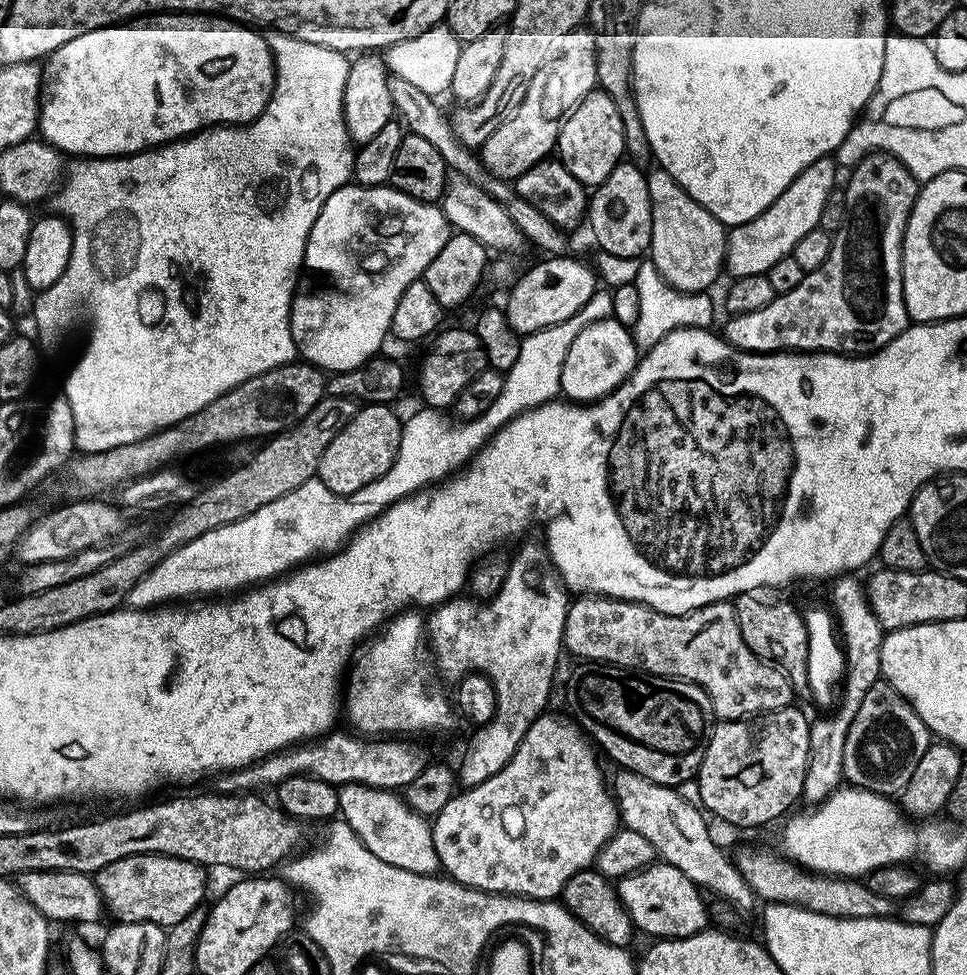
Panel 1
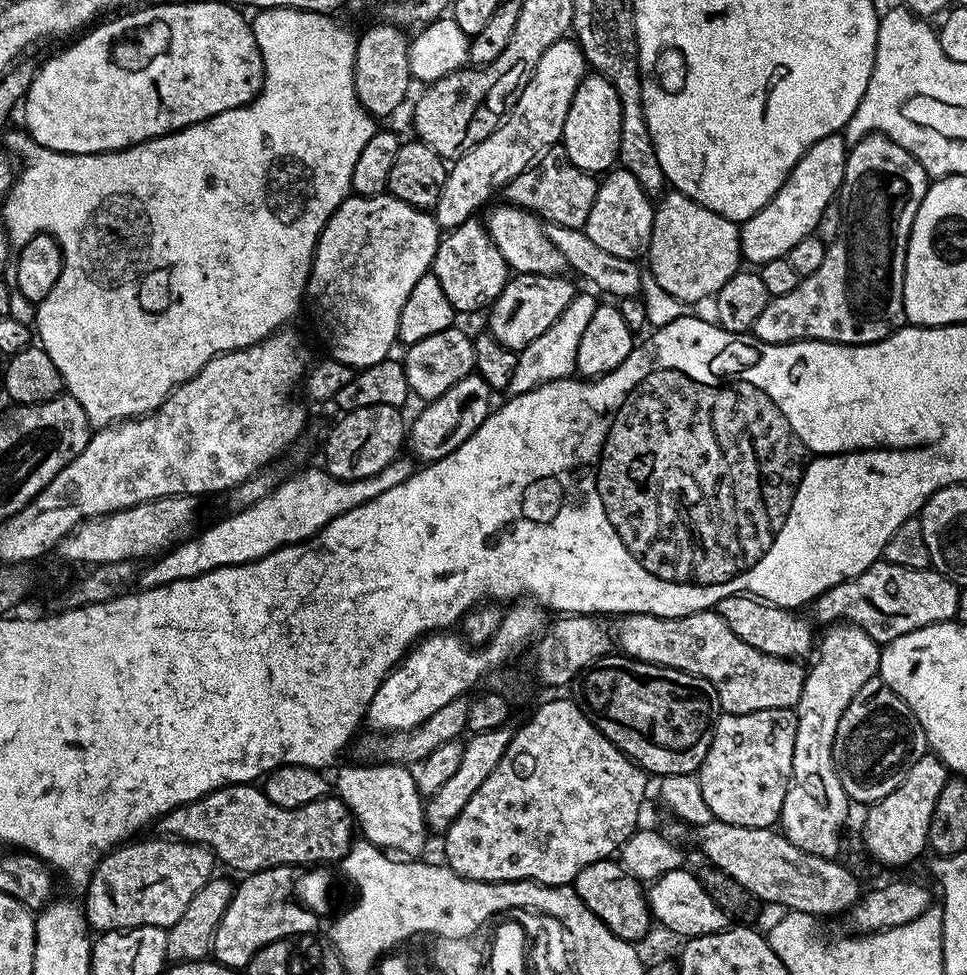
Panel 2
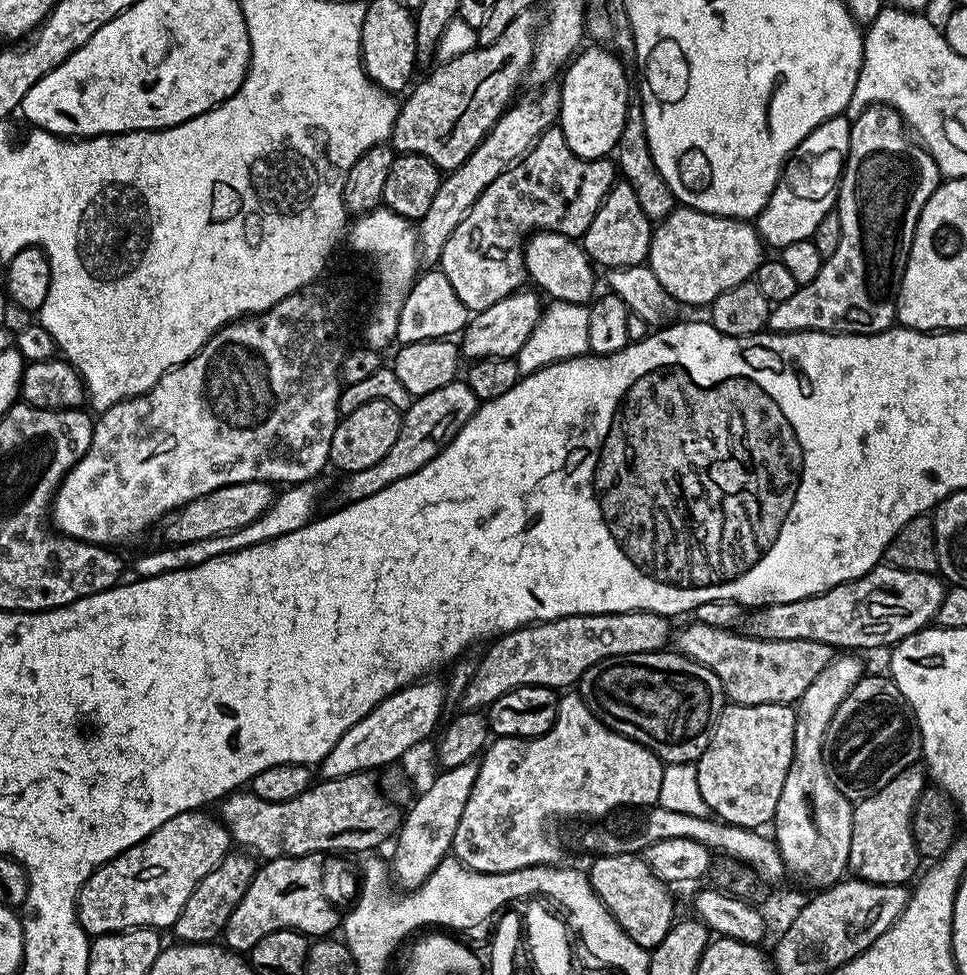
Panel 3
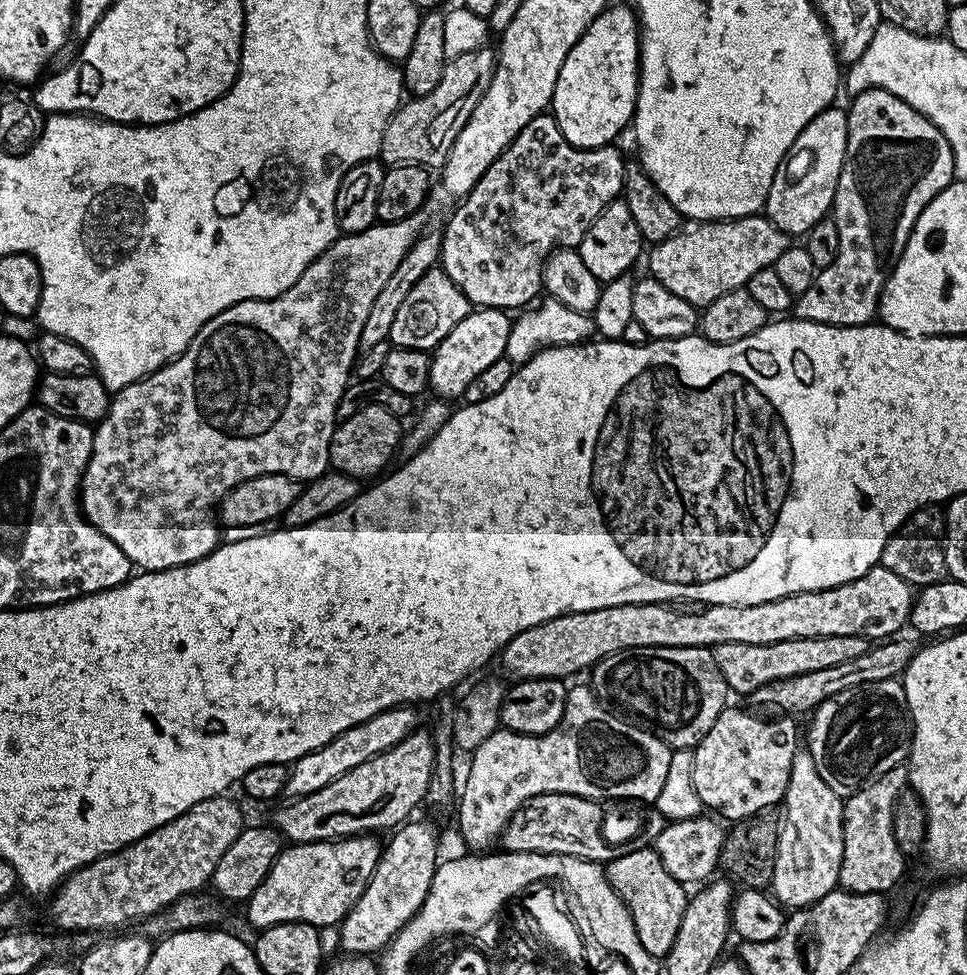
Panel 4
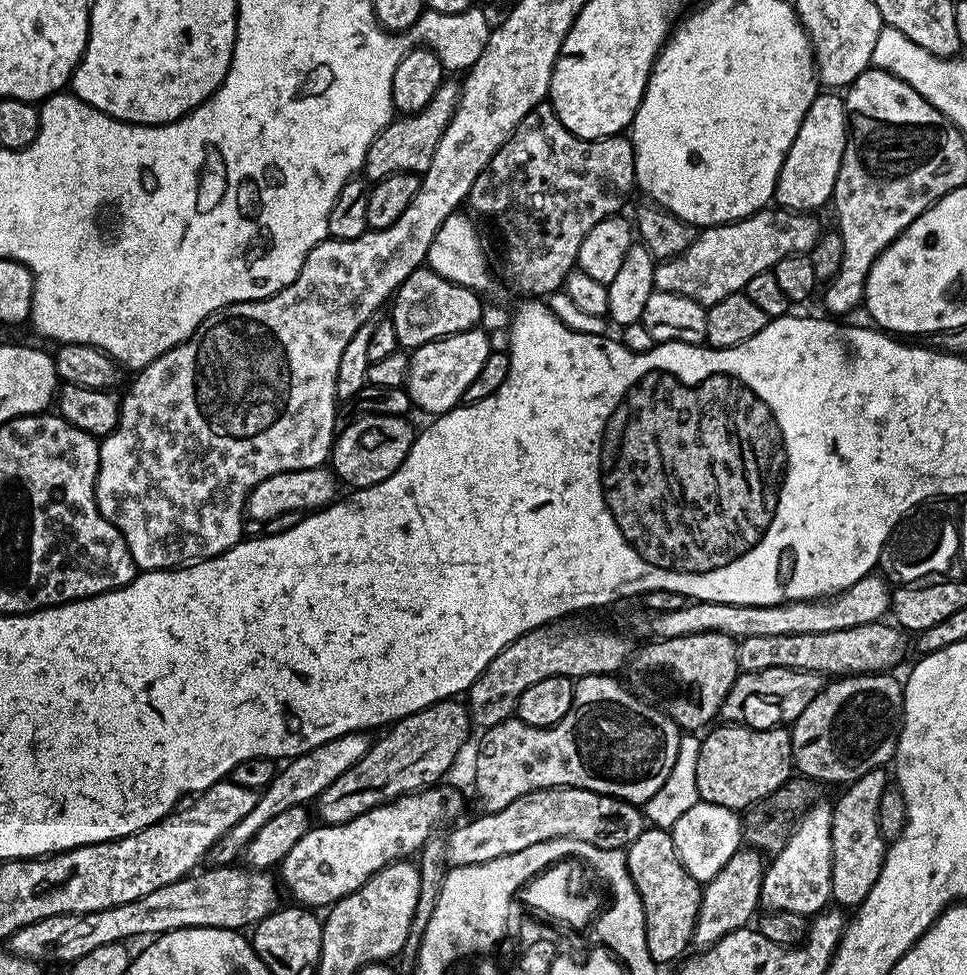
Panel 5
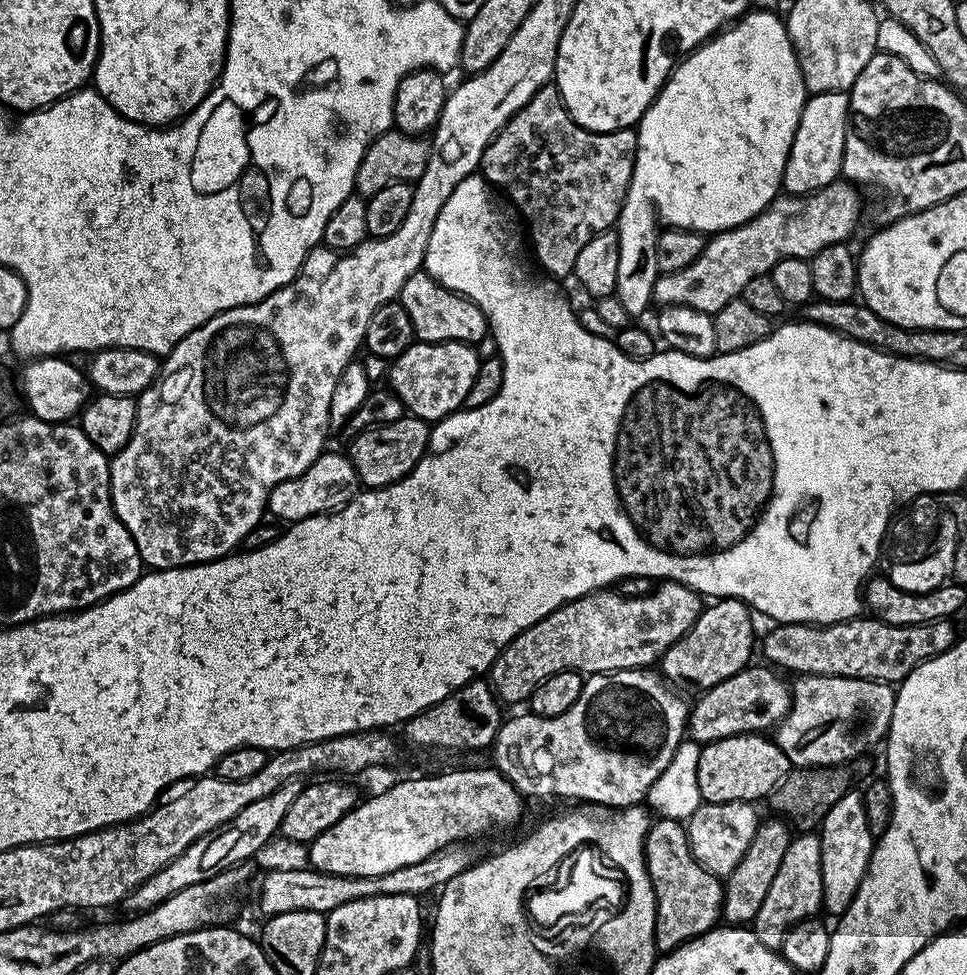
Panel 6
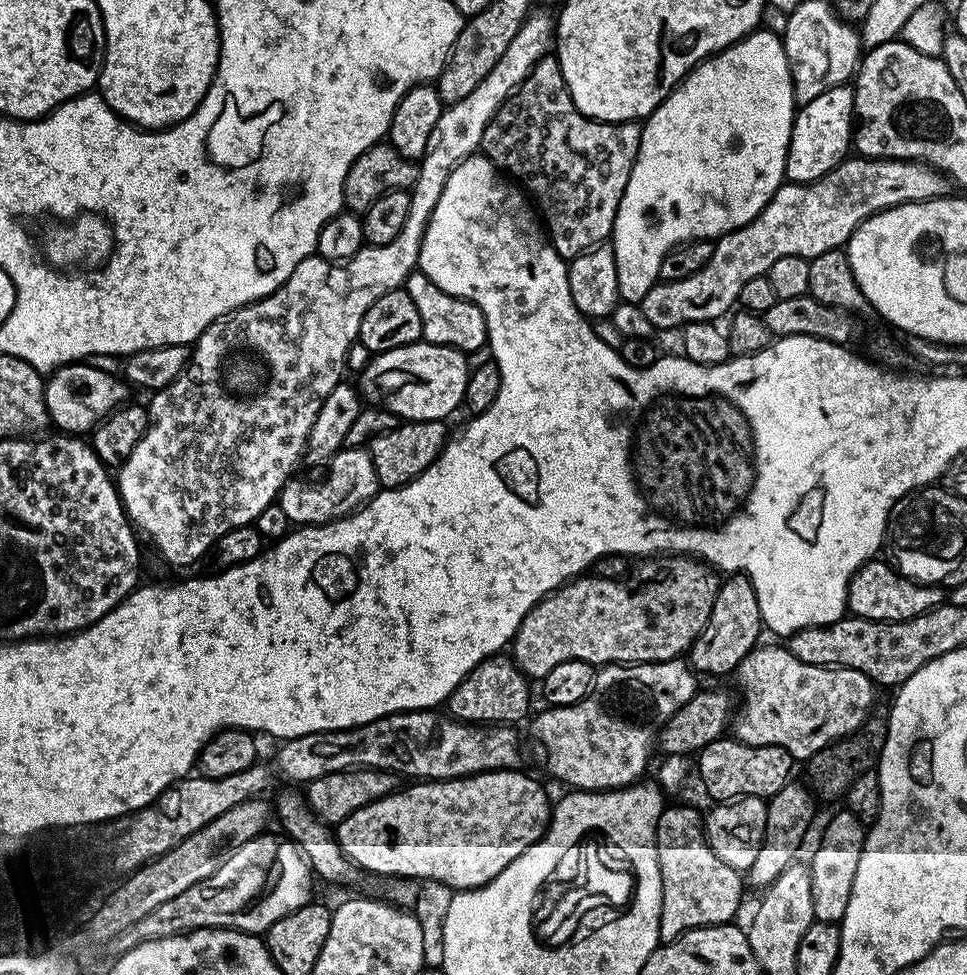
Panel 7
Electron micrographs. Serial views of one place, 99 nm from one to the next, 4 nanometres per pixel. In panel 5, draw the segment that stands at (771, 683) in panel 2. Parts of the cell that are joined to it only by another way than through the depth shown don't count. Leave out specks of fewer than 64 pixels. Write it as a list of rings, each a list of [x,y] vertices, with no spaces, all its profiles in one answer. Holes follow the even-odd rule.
[[[888,622],[850,626],[850,630],[828,630],[826,634],[774,634],[774,638],[751,636],[736,645],[736,667],[740,672],[793,668],[818,672],[828,678],[884,674],[895,664],[903,662],[907,648],[909,651],[909,637]]]

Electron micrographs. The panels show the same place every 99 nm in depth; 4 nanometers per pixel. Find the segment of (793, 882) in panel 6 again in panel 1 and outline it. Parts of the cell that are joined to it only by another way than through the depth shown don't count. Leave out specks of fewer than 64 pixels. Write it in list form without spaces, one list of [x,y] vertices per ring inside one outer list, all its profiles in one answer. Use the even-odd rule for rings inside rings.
[[[852,574],[835,577],[832,588],[832,606],[835,627],[842,641],[846,671],[842,679],[844,697],[839,697],[838,703],[829,711],[829,716],[821,720],[813,719],[809,723],[810,750],[808,751],[808,769],[804,779],[805,801],[815,806],[829,796],[831,792],[841,787],[844,767],[842,754],[846,746],[846,734],[850,730],[850,722],[854,722],[854,714],[858,714],[858,706],[862,706],[862,698],[866,698],[866,690],[881,679],[880,651],[886,635],[886,629],[874,618],[874,610],[868,604],[868,593],[865,585],[856,581]],[[840,702],[840,705],[838,705]],[[837,707],[837,708],[836,708]],[[836,708],[836,709],[835,709]]]

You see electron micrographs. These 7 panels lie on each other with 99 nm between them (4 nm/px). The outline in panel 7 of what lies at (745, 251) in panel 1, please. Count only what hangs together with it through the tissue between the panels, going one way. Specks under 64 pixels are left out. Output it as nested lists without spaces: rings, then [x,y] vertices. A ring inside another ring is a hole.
[[[839,84],[826,94],[818,94],[814,102],[803,105],[797,111],[795,120],[792,121],[792,137],[790,146],[786,154],[786,166],[784,175],[793,184],[809,184],[812,180],[822,178],[834,166],[838,166],[840,161],[849,155],[850,145],[854,140],[854,91],[848,84]]]

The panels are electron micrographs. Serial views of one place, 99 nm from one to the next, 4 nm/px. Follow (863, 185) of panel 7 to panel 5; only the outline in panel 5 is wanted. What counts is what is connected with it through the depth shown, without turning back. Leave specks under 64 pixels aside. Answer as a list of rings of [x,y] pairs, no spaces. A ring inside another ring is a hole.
[[[765,206],[744,220],[733,220],[731,224],[714,224],[705,227],[697,235],[696,241],[682,254],[678,254],[678,258],[661,260],[656,264],[652,279],[655,291],[682,294],[705,306],[721,302],[728,295],[743,293],[746,282],[750,282],[754,274],[769,271],[782,258],[806,254],[810,251],[822,231],[822,225],[815,220],[816,218],[815,215],[806,212],[790,212],[779,206]]]

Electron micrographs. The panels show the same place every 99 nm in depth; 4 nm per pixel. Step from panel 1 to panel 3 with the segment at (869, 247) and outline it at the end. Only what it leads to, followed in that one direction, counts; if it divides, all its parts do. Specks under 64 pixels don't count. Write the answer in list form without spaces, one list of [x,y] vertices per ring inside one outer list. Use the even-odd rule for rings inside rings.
[[[870,104],[862,114],[858,114],[851,121],[850,130],[850,150],[844,163],[844,172],[840,175],[840,190],[836,194],[836,207],[834,211],[842,222],[842,238],[838,241],[838,250],[830,254],[825,259],[822,270],[818,270],[818,278],[814,282],[800,285],[800,289],[791,298],[786,298],[786,302],[775,305],[768,316],[767,331],[770,332],[849,332],[850,334],[878,334],[885,332],[887,328],[893,327],[897,323],[896,319],[896,298],[900,294],[900,280],[904,277],[904,271],[908,265],[908,255],[912,249],[912,239],[916,233],[916,223],[926,206],[926,202],[934,194],[934,190],[939,188],[942,177],[934,158],[929,154],[928,149],[923,144],[917,142],[910,135],[909,129],[900,118],[900,113],[889,104]]]

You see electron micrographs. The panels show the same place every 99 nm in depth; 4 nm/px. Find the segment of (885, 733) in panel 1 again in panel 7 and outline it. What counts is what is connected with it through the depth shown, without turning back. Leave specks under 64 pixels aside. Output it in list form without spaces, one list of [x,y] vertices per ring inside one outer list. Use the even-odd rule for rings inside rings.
[[[766,644],[746,654],[734,673],[744,695],[730,724],[735,739],[750,746],[785,748],[793,761],[806,762],[827,744],[857,732],[864,725],[873,711],[874,682],[869,676],[853,668],[810,666],[794,658],[787,646]]]

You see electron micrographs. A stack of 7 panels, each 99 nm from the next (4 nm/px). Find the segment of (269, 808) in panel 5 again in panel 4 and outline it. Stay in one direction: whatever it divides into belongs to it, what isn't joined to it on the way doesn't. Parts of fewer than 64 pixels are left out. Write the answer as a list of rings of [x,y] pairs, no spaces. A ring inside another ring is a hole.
[[[401,706],[386,710],[382,714],[374,714],[374,718],[358,726],[350,726],[350,730],[338,734],[333,740],[323,744],[318,751],[293,760],[288,780],[284,783],[284,792],[292,798],[314,794],[314,790],[322,790],[322,786],[330,786],[330,782],[334,782],[336,776],[346,774],[346,770],[354,770],[355,766],[360,766],[362,762],[369,761],[378,753],[392,748],[417,729],[419,724],[417,724],[416,711],[415,707]]]

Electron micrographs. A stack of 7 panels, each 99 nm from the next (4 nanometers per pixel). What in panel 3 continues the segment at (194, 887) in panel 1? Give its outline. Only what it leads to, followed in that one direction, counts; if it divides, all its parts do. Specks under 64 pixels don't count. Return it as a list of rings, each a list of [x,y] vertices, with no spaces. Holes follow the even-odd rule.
[[[207,811],[183,812],[170,822],[162,822],[158,830],[151,832],[145,840],[130,846],[130,850],[119,852],[110,862],[96,869],[96,873],[88,879],[80,891],[80,899],[76,902],[76,914],[84,931],[89,937],[108,936],[111,932],[126,932],[129,928],[171,929],[172,924],[182,914],[186,906],[186,898],[222,862],[222,858],[230,850],[230,837],[224,825],[215,815],[207,816]]]

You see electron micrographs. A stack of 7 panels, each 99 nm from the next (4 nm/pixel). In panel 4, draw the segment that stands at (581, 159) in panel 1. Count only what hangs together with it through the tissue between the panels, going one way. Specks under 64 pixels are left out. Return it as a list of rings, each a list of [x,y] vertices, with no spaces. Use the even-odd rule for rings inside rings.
[[[627,3],[616,4],[604,9],[590,22],[590,26],[574,42],[562,70],[558,70],[558,82],[550,105],[551,115],[556,117],[558,126],[566,138],[576,148],[602,148],[613,143],[612,140],[624,127],[633,123],[636,115],[636,93],[640,90],[640,30],[638,17]]]

